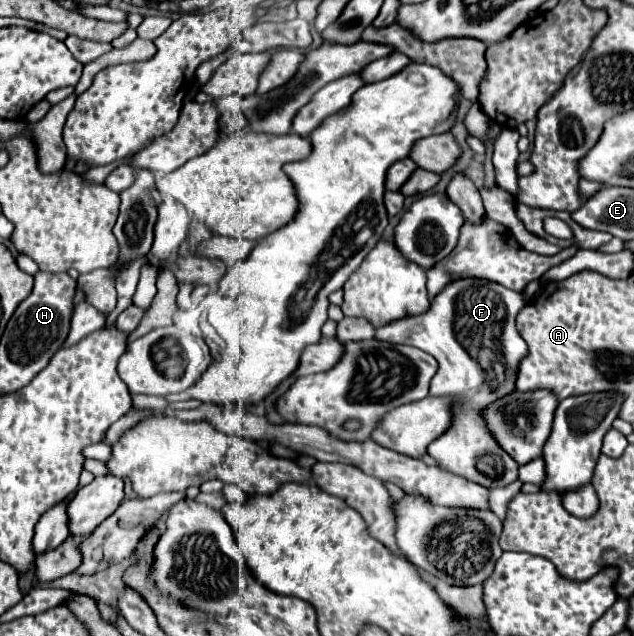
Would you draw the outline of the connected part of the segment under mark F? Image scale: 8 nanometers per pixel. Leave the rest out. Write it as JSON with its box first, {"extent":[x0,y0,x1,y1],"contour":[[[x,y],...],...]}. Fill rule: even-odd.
{"extent":[376,278,528,488],"contour":[[[458,278],[458,280],[448,282],[444,286],[444,290],[432,298],[430,308],[426,312],[416,314],[416,316],[398,318],[376,330],[378,340],[392,342],[392,344],[410,344],[410,346],[416,346],[436,358],[438,370],[430,382],[430,394],[432,396],[454,396],[454,398],[458,398],[458,404],[454,408],[456,418],[454,418],[452,428],[448,428],[446,434],[442,434],[438,440],[434,440],[434,444],[428,446],[428,454],[438,462],[438,466],[442,470],[458,474],[458,476],[466,476],[468,480],[482,484],[486,488],[502,488],[518,478],[518,464],[490,436],[490,432],[486,430],[484,420],[480,416],[480,410],[486,404],[490,404],[490,400],[496,400],[498,396],[514,390],[514,376],[518,372],[518,362],[528,352],[526,342],[522,340],[522,336],[518,334],[516,324],[514,324],[514,318],[522,306],[524,306],[524,302],[522,302],[520,292],[512,292],[498,282],[484,280],[484,278]],[[486,346],[490,346],[490,358],[494,358],[494,362],[496,362],[494,384],[488,382],[488,372],[482,368],[482,364],[478,360],[480,348],[486,348]]]}

